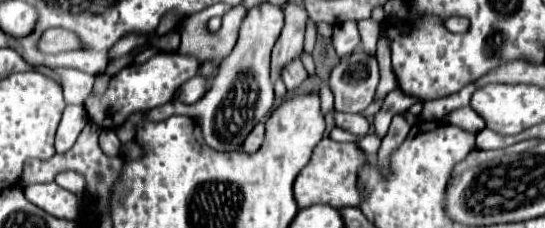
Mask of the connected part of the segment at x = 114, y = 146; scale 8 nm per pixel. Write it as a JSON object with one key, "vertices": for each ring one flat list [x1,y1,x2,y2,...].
{"vertices":[[103,130,101,140,99,140,99,146,101,146,101,150,105,152,105,156,119,156,121,142,119,142,119,138,115,136,113,130]]}

